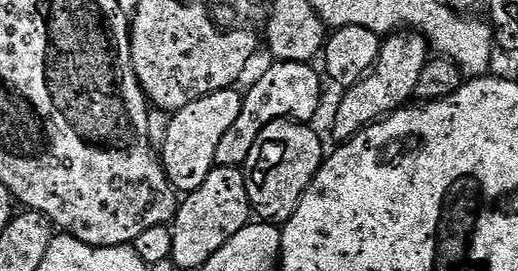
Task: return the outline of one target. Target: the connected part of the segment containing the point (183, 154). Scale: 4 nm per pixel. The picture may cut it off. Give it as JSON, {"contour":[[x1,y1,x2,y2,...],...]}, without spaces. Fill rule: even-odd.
{"contour":[[238,90,209,93,209,97,201,97,193,101,193,105,185,105,185,109,174,112,169,121,169,134,165,137,165,145,161,148,161,162,167,180,176,192,186,193,201,189,205,177,214,169,217,157,217,144,225,137,227,130,237,121,237,113,241,113,243,95]]}

